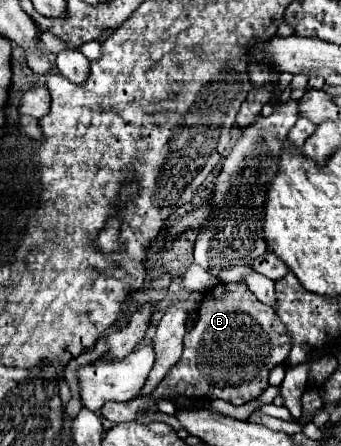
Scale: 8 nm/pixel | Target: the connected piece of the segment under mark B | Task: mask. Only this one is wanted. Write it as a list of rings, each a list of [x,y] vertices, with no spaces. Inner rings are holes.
[[[219,283],[203,293],[197,323],[187,331],[183,341],[183,355],[151,397],[131,399],[127,403],[105,403],[101,415],[113,423],[133,421],[137,413],[145,409],[157,411],[157,399],[171,399],[171,395],[223,399],[231,405],[249,403],[267,389],[271,369],[287,361],[291,347],[293,343],[289,343],[289,333],[277,319],[273,307],[263,305],[245,283]]]

